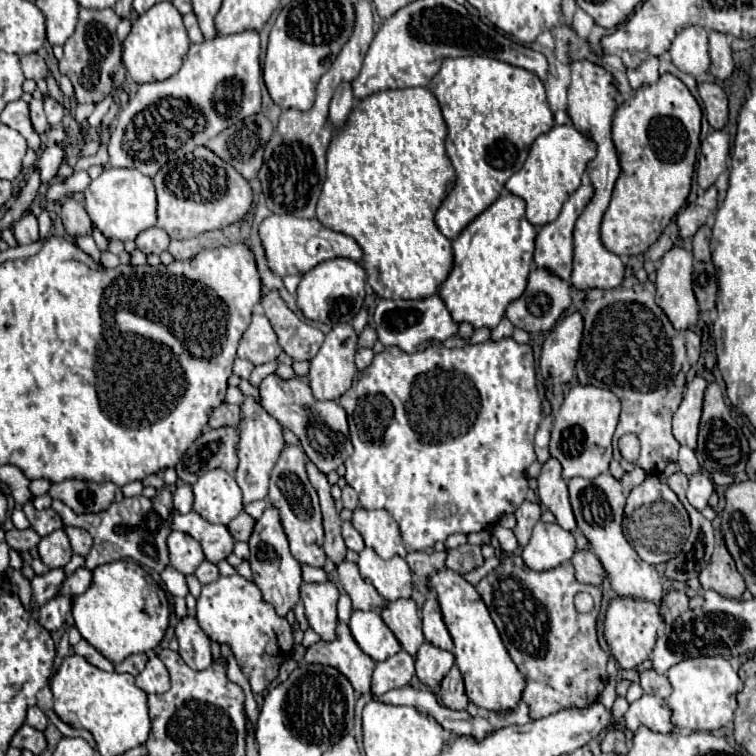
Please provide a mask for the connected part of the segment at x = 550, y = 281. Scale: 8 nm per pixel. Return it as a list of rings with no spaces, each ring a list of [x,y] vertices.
[[[532,267],[532,273],[530,273],[528,285],[526,285],[526,291],[522,293],[520,299],[516,299],[514,303],[510,303],[510,307],[506,311],[506,317],[512,321],[514,327],[524,329],[528,333],[548,331],[548,329],[554,327],[554,323],[558,321],[558,317],[568,307],[570,307],[570,287],[568,287],[568,281],[556,277],[548,269]]]

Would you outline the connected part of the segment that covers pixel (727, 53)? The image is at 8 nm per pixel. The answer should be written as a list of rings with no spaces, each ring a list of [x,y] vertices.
[[[710,31],[710,73],[716,79],[726,79],[732,69],[734,69],[734,61],[732,61],[732,49],[728,43],[728,37],[724,33],[718,31]]]

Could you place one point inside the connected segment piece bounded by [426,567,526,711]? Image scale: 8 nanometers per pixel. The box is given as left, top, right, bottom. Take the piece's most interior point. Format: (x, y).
(492, 682)

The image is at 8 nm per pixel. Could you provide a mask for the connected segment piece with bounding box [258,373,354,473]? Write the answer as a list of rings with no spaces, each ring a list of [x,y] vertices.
[[[276,373],[264,377],[258,385],[260,391],[260,403],[262,407],[286,429],[290,429],[302,443],[308,459],[322,471],[330,473],[338,469],[348,457],[352,449],[350,435],[348,435],[348,423],[346,413],[336,401],[318,401],[312,395],[312,389],[298,377],[294,379],[280,379]]]

